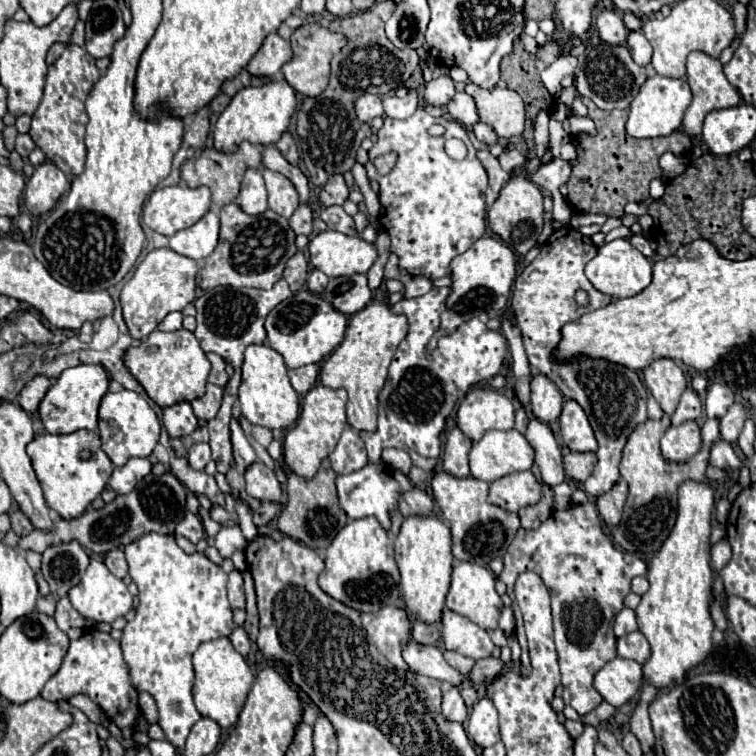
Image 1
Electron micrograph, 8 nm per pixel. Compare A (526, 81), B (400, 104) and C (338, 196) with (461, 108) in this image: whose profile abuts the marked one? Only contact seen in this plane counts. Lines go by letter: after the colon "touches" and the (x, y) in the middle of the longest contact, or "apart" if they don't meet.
A: apart
B: apart
C: apart

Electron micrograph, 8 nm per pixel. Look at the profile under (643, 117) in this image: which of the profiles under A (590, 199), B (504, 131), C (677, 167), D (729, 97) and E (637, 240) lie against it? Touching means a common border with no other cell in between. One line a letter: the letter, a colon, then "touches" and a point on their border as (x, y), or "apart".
A: touches (644, 138)
B: apart
C: apart
D: touches (690, 102)
E: apart

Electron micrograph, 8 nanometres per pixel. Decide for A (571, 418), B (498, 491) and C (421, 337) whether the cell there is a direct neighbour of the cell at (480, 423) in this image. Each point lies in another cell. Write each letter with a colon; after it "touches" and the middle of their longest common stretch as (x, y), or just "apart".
A: apart
B: apart
C: touches (466, 394)

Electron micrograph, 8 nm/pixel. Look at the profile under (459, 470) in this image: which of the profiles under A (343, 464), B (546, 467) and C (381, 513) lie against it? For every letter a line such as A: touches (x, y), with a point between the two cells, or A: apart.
A: apart
B: apart
C: apart

